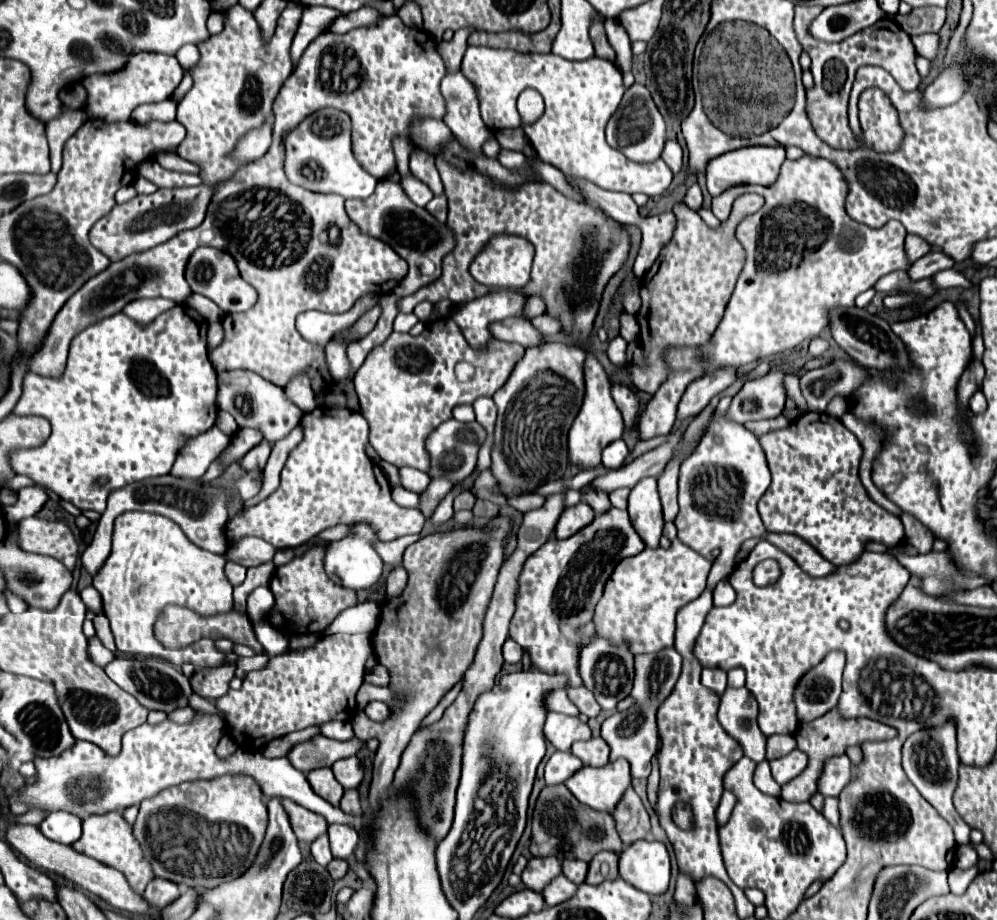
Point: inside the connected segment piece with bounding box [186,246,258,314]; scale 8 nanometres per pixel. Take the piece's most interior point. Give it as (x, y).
(217, 277)

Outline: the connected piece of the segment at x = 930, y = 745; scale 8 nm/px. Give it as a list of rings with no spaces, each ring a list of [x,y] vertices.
[[[952,722],[934,728],[934,730],[922,730],[914,732],[904,748],[902,748],[902,766],[904,772],[908,774],[910,782],[918,788],[918,792],[938,810],[938,814],[954,828],[954,836],[958,845],[970,842],[970,832],[972,828],[960,818],[952,804],[952,794],[958,786],[958,766],[960,766],[960,756],[956,750],[956,728]]]

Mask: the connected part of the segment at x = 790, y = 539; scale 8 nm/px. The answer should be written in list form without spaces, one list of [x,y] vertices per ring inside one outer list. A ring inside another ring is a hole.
[[[768,534],[768,542],[772,542],[776,548],[786,552],[792,560],[798,562],[798,566],[810,574],[810,576],[828,576],[836,570],[834,564],[824,560],[806,540],[794,534]]]

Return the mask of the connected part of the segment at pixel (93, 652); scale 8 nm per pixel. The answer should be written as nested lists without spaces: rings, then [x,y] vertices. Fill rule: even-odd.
[[[94,636],[94,638],[90,638],[88,640],[88,652],[90,652],[90,656],[92,656],[92,660],[96,660],[96,664],[102,664],[102,666],[106,666],[112,658],[114,658],[114,652],[110,652],[108,648],[104,648],[104,644]]]

